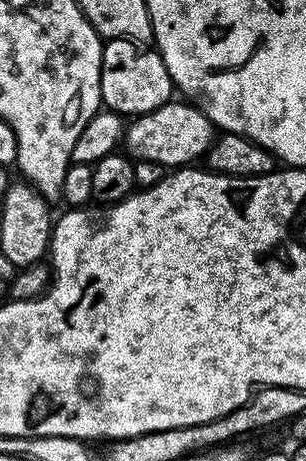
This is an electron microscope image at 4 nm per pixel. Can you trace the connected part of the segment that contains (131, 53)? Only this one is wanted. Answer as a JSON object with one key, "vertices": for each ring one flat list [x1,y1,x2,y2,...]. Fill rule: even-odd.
{"vertices":[[108,39,104,42,99,97,106,110,115,111,124,117,138,117,172,102,171,91,173,92,173,84,169,77,169,69,165,69,165,61,159,56,158,50,147,45,140,45,133,39]]}

